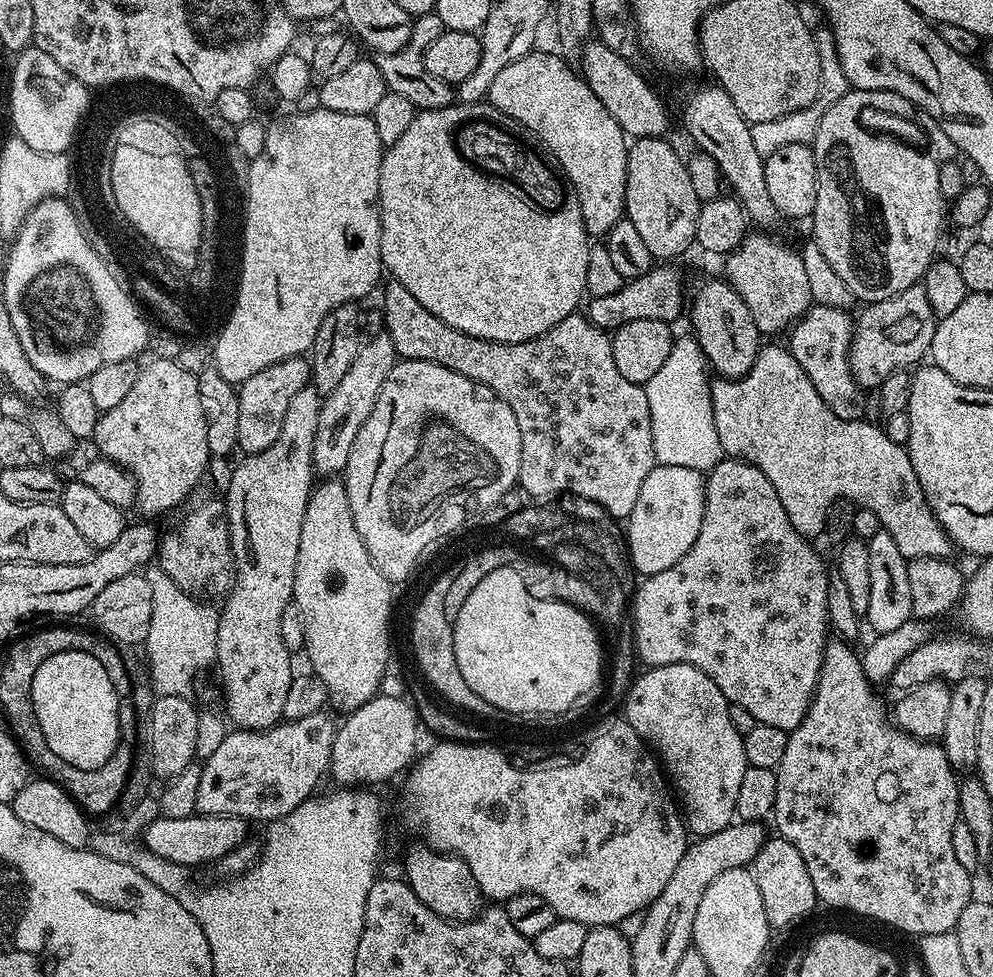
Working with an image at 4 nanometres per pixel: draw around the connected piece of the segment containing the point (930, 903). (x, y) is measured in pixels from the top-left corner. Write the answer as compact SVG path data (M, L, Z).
M839 638L827 641L824 650L824 667L820 669L820 680L816 683L816 694L808 708L806 718L796 729L788 733L786 754L774 770L778 778L778 798L774 798L774 810L771 819L776 820L775 831L786 842L790 842L802 854L806 870L810 870L810 882L814 882L816 899L821 905L829 904L832 908L849 908L860 916L869 916L880 924L889 924L900 932L909 932L913 938L926 934L942 934L955 929L962 910L974 898L972 892L973 877L960 865L954 854L954 826L960 820L960 780L958 773L950 766L943 747L931 740L919 740L908 736L890 719L890 712L875 696L872 681L866 678L861 657L852 650L853 645Z

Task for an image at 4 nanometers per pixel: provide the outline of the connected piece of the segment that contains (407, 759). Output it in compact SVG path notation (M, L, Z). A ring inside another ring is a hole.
M377 694L344 720L337 727L329 764L329 773L339 785L376 786L372 784L384 782L411 765L420 723L415 709L405 697L390 698Z

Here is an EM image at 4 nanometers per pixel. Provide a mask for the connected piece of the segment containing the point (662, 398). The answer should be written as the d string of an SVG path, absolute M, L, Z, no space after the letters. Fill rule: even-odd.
M685 334L684 337L673 339L672 349L670 350L670 358L666 358L666 362L662 362L661 368L654 373L654 378L650 378L648 383L644 385L646 390L646 398L650 402L650 426L652 427L652 437L654 438L654 454L656 455L657 464L665 464L666 466L686 466L690 470L698 470L702 473L709 473L715 464L725 459L722 450L722 442L718 442L718 430L714 430L714 410L712 409L712 385L710 383L710 365L708 359L704 356L704 351L698 346L695 336Z

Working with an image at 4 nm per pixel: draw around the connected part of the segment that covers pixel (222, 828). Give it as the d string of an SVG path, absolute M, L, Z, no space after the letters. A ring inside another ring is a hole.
M193 814L184 818L168 818L157 815L142 829L143 847L158 854L158 858L166 858L170 862L180 864L185 870L193 870L199 864L215 865L226 854L230 854L239 844L249 839L249 821L237 816L202 816Z

